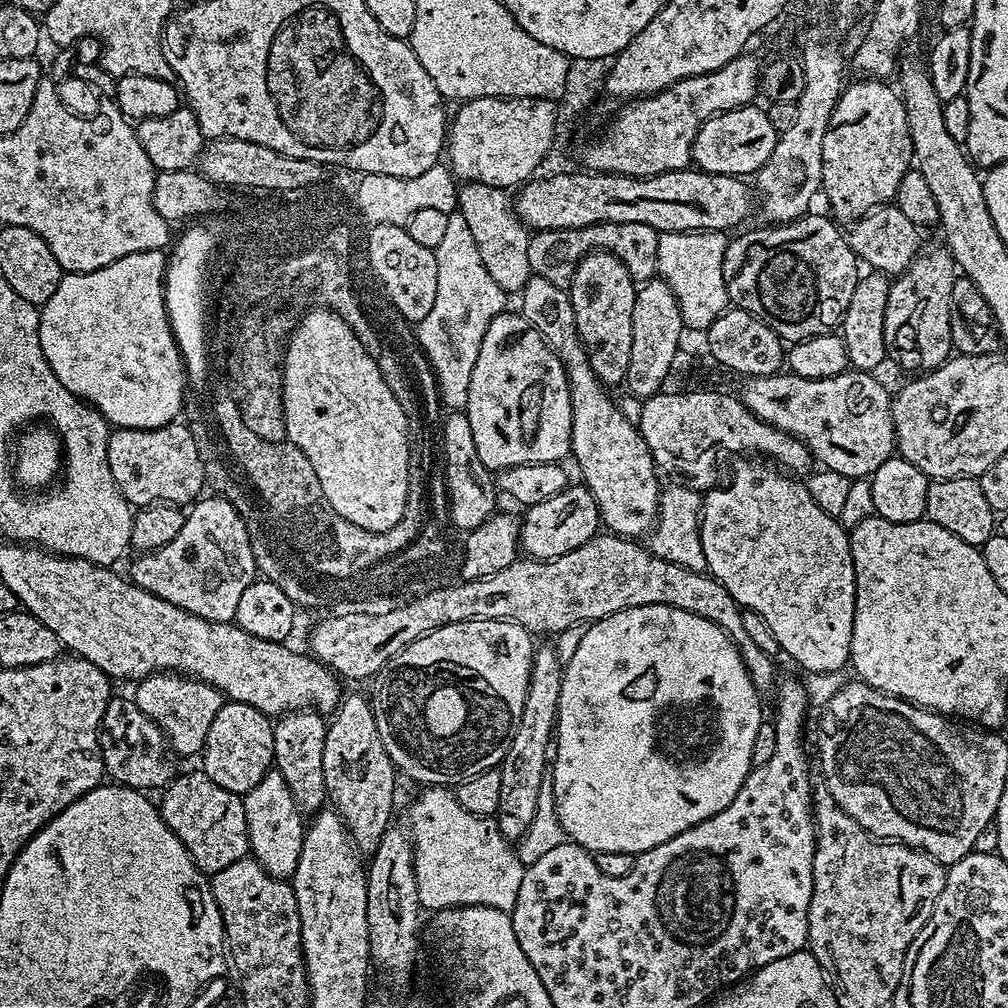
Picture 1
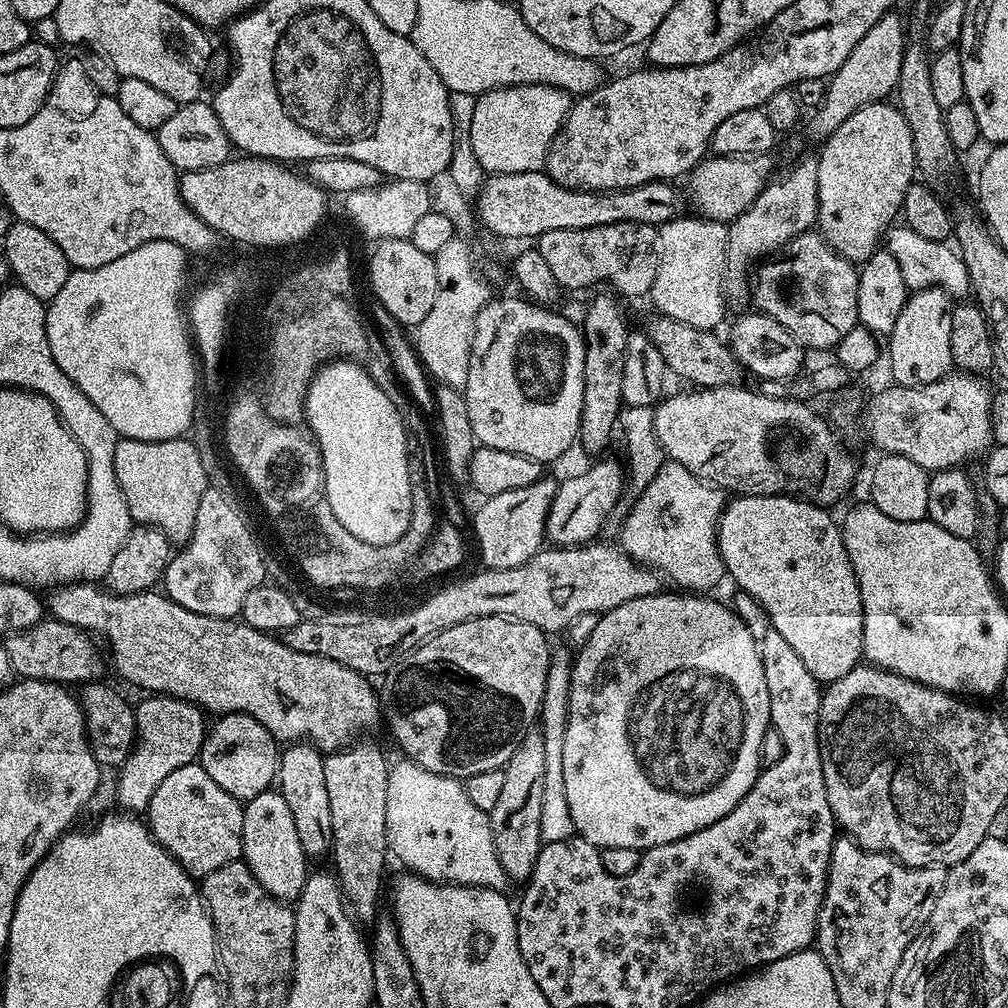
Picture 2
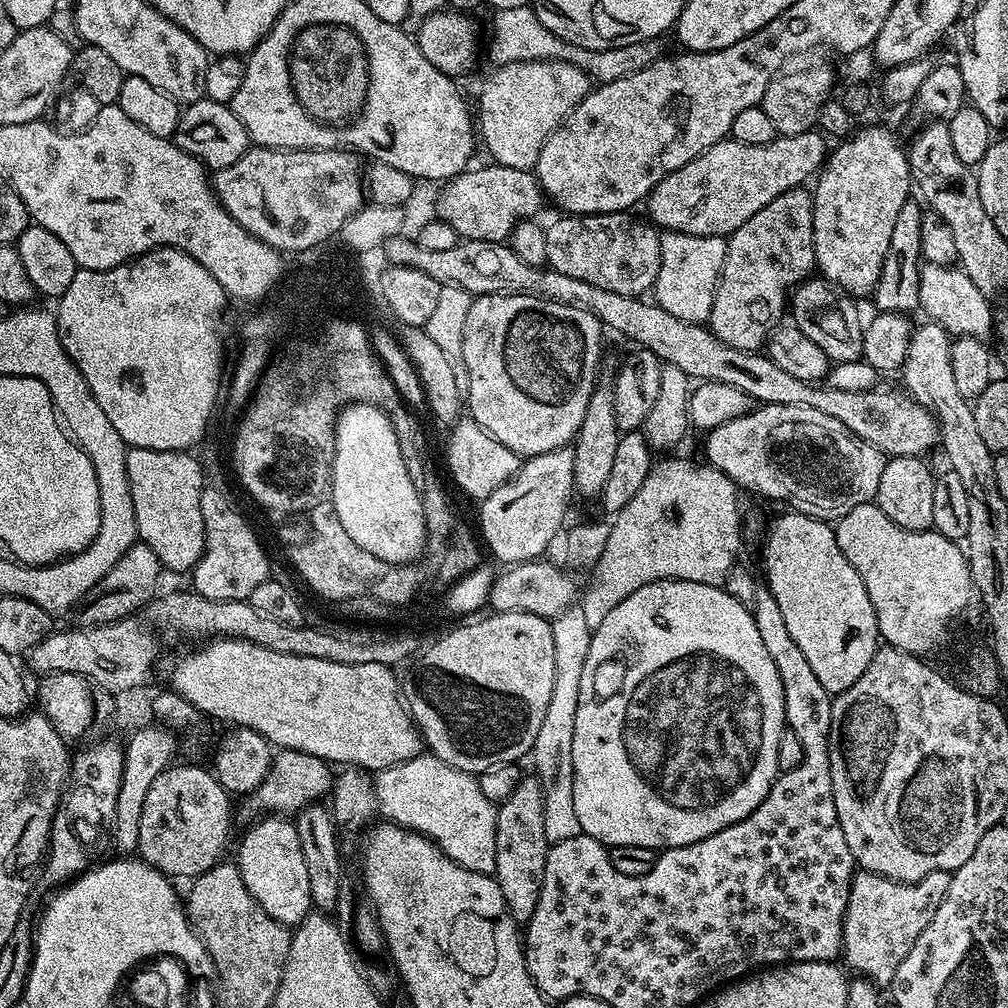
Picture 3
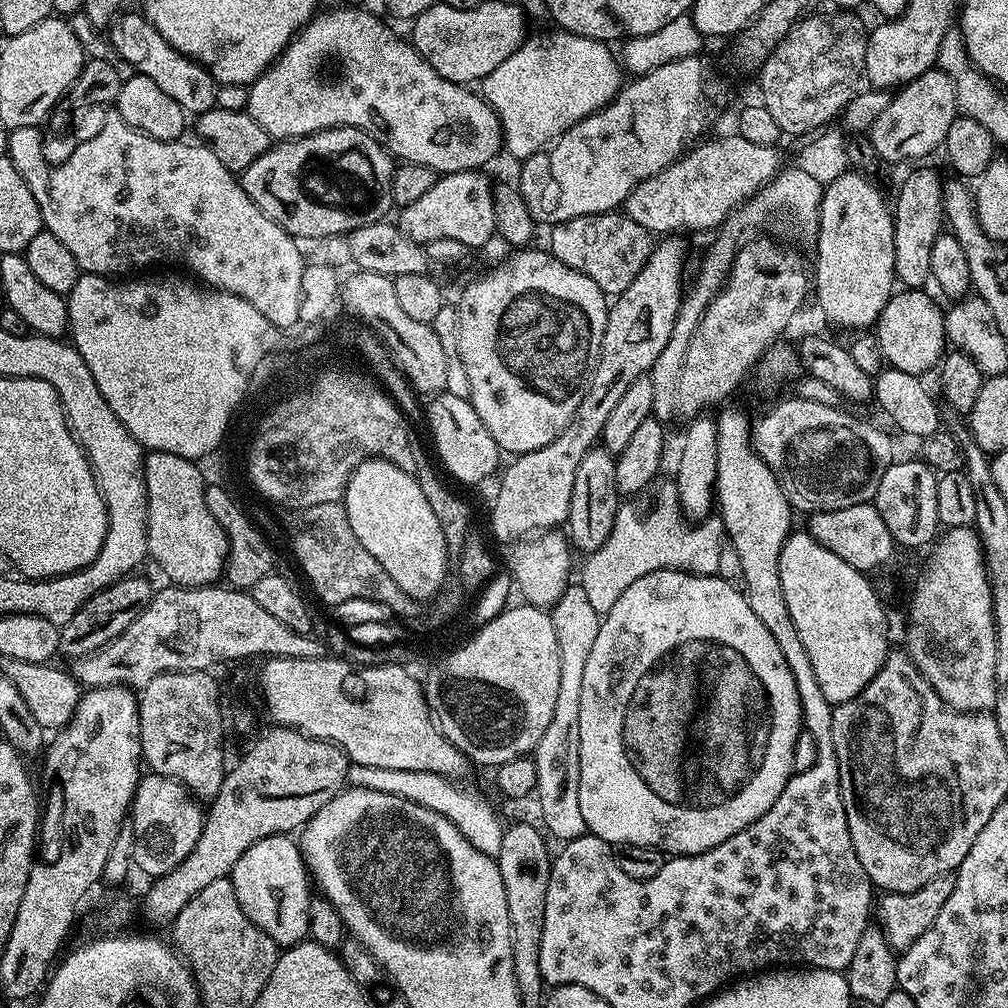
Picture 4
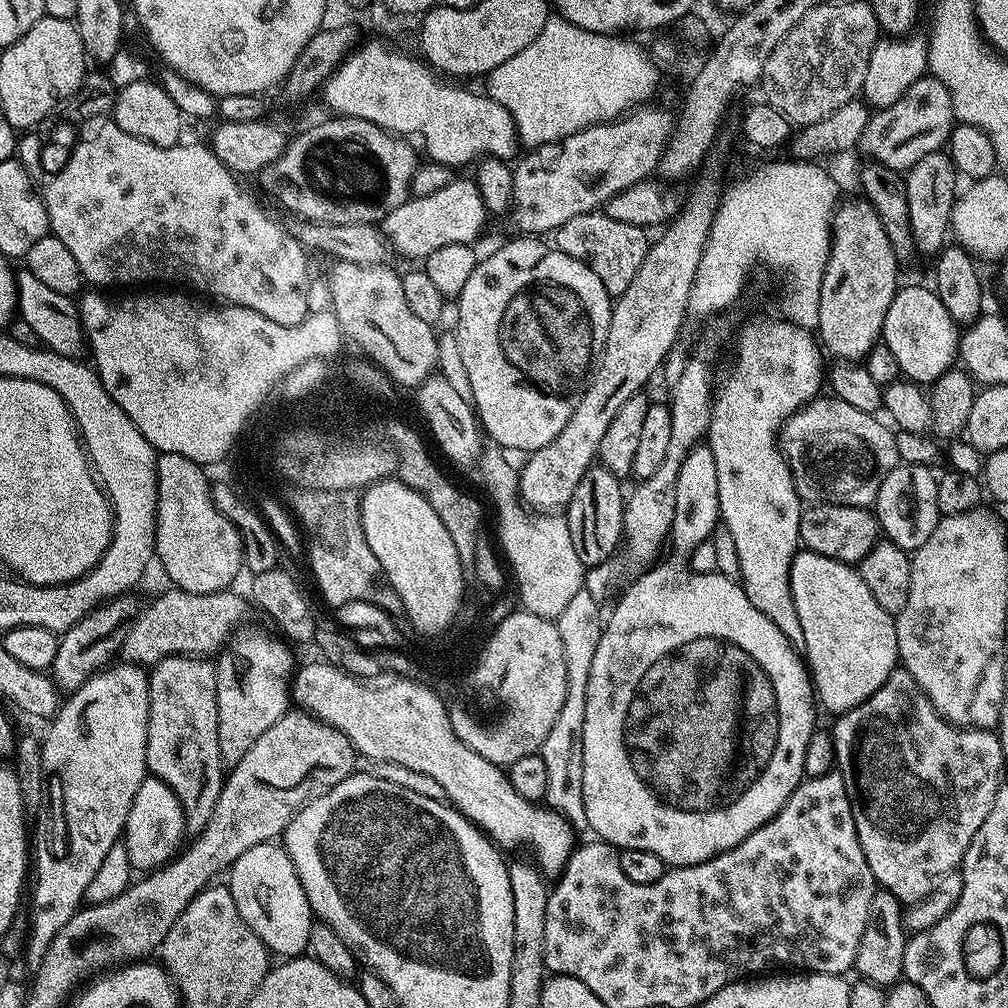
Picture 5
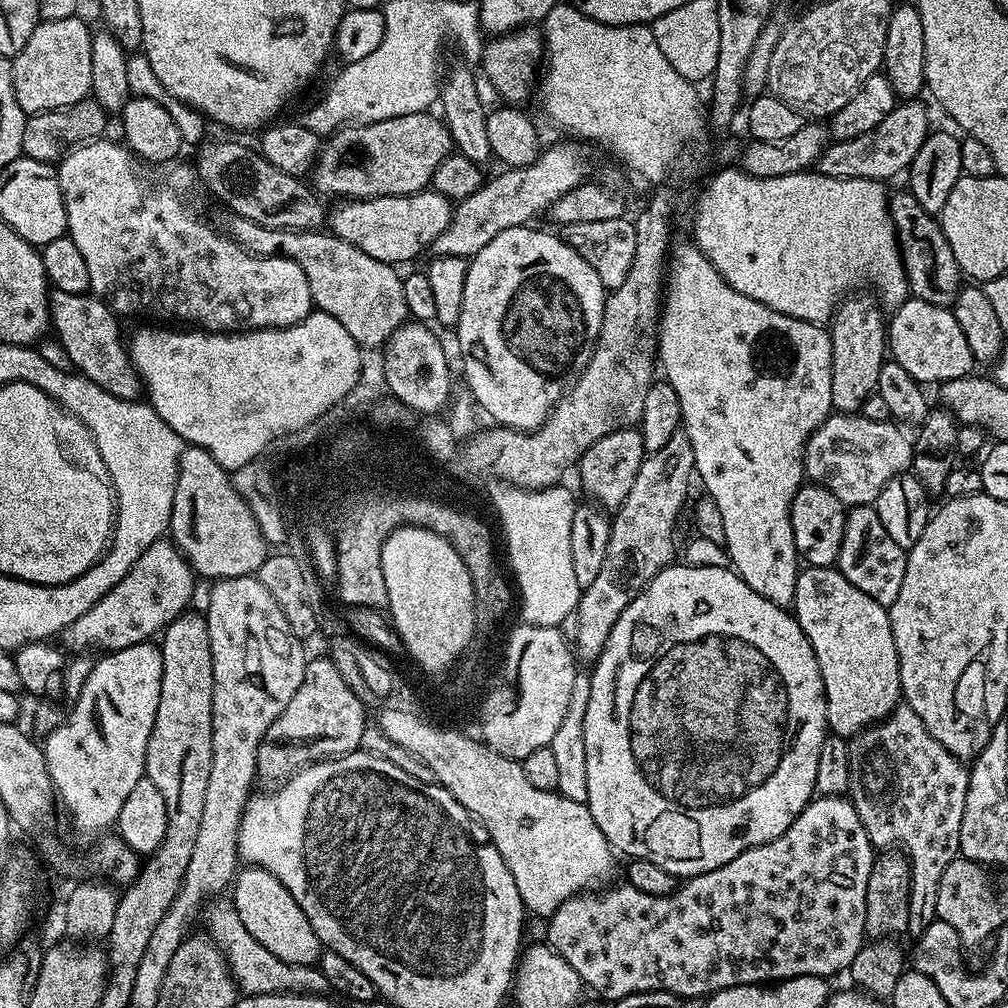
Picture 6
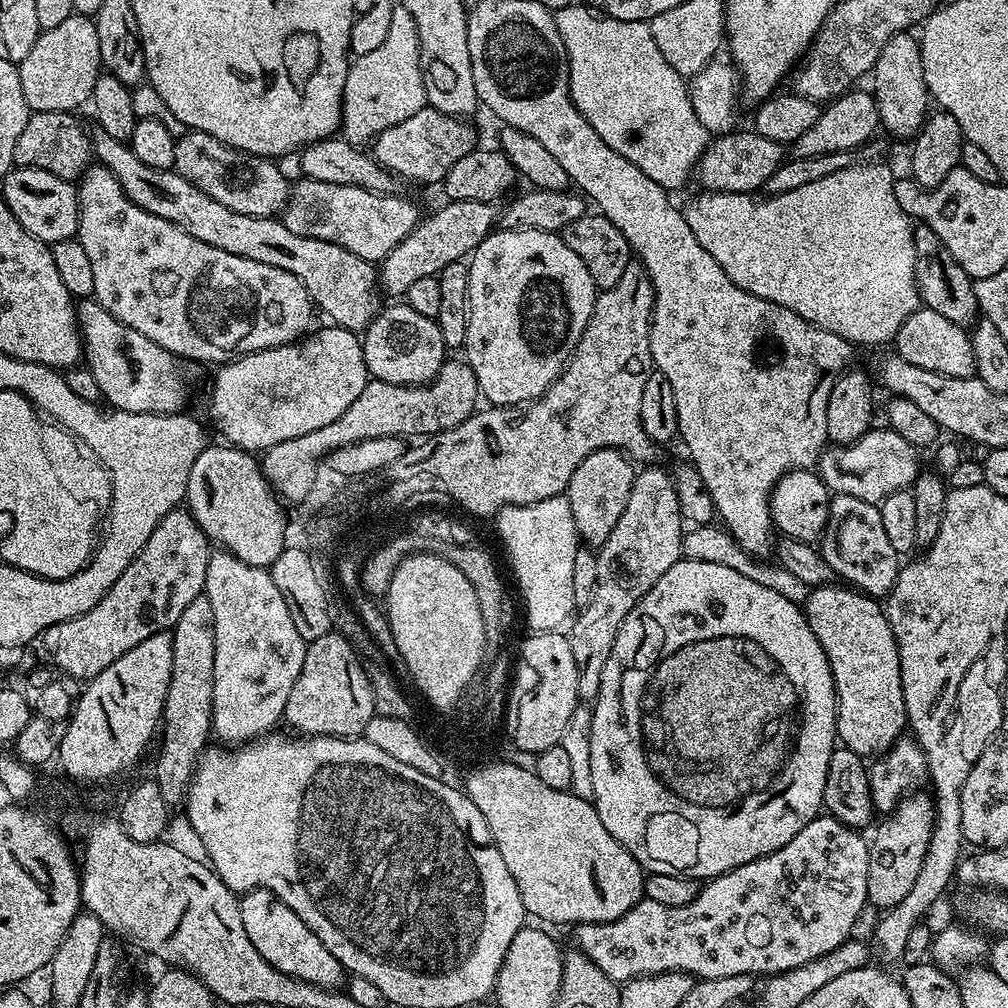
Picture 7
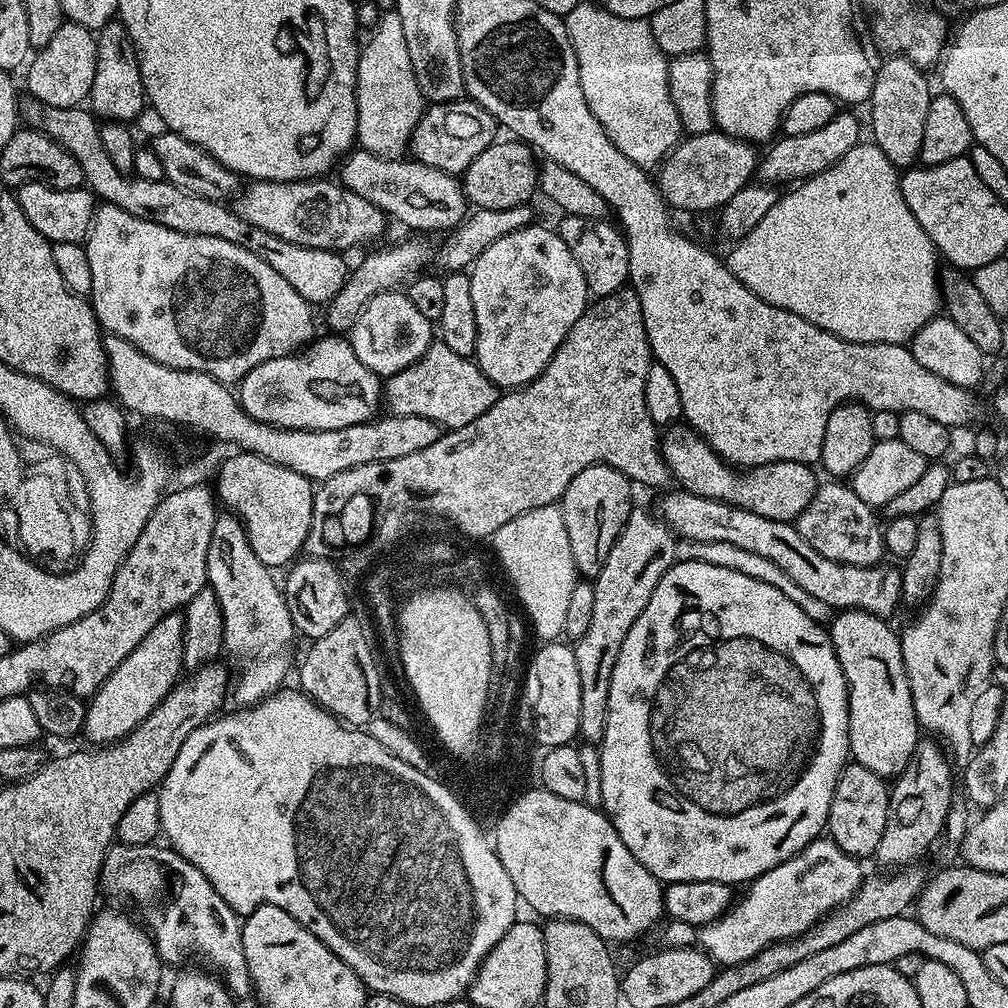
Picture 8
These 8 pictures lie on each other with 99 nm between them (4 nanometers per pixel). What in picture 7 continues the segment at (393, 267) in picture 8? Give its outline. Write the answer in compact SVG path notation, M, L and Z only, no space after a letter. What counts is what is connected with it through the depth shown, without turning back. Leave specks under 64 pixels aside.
M461 200L444 202L444 205L433 216L425 215L420 223L414 226L414 230L410 234L406 234L406 238L402 238L402 242L398 242L398 246L394 246L383 260L379 261L379 287L383 291L385 288L392 298L400 298L403 297L406 290L410 290L411 284L418 278L439 276L442 270L446 270L446 266L450 266L450 262L464 260L488 237L489 232L493 231L498 220L497 209L494 209L492 204L483 204L482 202L462 202Z

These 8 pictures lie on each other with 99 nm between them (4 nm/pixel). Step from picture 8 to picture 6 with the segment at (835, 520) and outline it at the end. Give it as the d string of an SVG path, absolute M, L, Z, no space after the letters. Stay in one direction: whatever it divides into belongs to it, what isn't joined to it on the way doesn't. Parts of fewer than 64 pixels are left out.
M857 504L849 507L847 514L838 561L840 572L851 584L858 586L858 590L870 594L874 602L889 609L898 598L898 589L902 586L902 578L906 574L907 551L898 546L894 538L890 538L873 505Z

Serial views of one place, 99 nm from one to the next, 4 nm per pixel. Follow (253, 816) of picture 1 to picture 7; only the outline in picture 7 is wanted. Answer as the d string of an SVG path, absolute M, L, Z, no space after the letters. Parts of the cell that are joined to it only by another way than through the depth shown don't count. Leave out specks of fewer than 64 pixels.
M255 888L253 892L243 893L239 902L242 926L246 926L246 934L250 934L254 950L258 950L258 954L262 954L262 958L266 958L270 966L282 970L282 974L290 974L294 978L323 988L336 990L345 983L346 973L338 958L334 958L334 954L330 954L330 950L326 950L322 942L318 942L306 922L302 922L302 918L298 918L298 914L294 914L294 910L286 906L286 902L282 902L265 888Z

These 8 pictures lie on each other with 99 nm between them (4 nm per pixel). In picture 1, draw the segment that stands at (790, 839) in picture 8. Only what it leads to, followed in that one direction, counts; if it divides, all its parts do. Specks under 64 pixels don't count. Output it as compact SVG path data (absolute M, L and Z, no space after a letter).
M651 604L627 608L618 614L610 614L601 620L591 621L578 642L574 658L563 665L562 694L558 698L558 714L554 733L554 755L550 760L550 779L554 786L554 802L558 822L565 837L571 843L581 844L589 852L630 852L639 854L662 842L670 842L678 834L706 822L714 814L726 810L734 802L734 794L742 790L748 773L752 771L754 734L762 722L760 716L761 695L757 692L748 667L742 662L739 650L731 636L714 622L686 610L678 610L665 604Z

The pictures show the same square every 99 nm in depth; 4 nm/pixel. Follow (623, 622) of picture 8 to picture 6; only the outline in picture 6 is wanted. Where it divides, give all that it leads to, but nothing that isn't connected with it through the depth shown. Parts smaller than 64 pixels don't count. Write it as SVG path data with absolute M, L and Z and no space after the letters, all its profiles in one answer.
M679 431L674 434L674 438L670 438L670 442L666 442L666 446L662 446L662 450L645 455L642 466L638 470L638 478L634 478L634 486L630 486L630 494L626 494L626 502L622 502L620 508L615 509L614 519L611 521L612 529L610 530L610 542L606 546L606 559L602 561L602 570L598 574L598 578L594 578L594 583L588 588L583 589L580 593L580 603L576 605L574 613L576 617L576 635L574 637L574 656L577 661L594 662L602 654L602 650L606 646L606 642L610 638L610 630L614 626L614 622L618 622L618 618L622 614L622 610L626 610L626 606L630 606L630 602L634 602L634 598L647 586L647 584L659 574L662 569L667 568L669 564L673 563L675 554L677 555L678 546L676 550L676 540L672 537L672 531L676 528L676 523L680 520L680 511L684 508L684 499L688 496L688 483L694 480L694 469L696 463L694 462L694 450L690 446L690 438L684 431Z

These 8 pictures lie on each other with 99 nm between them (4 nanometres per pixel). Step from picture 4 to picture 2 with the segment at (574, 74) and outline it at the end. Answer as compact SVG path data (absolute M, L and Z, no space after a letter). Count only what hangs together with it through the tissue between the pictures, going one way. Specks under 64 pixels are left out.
M515 84L477 96L470 139L485 173L501 176L541 171L552 139L563 126L573 103L569 93L545 84Z

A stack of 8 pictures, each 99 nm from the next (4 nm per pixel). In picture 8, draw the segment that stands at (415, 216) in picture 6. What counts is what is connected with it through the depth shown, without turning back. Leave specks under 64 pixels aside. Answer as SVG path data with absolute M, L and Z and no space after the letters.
M328 178L314 180L291 180L290 182L274 182L273 180L253 180L235 197L234 211L238 218L246 218L250 226L258 226L258 230L266 230L278 238L286 238L286 242L294 242L298 246L321 248L327 252L347 253L347 248L360 248L371 240L376 240L384 232L386 214L374 202L354 194L343 184Z

